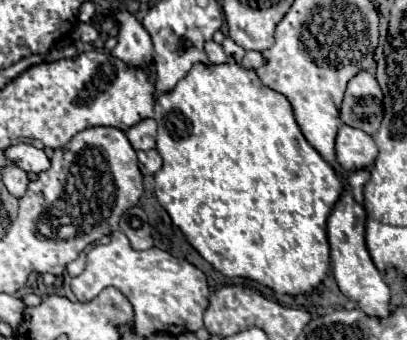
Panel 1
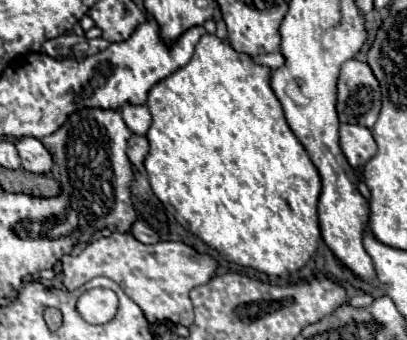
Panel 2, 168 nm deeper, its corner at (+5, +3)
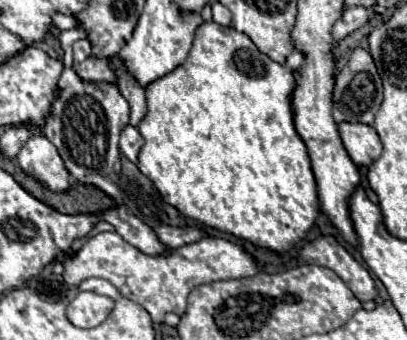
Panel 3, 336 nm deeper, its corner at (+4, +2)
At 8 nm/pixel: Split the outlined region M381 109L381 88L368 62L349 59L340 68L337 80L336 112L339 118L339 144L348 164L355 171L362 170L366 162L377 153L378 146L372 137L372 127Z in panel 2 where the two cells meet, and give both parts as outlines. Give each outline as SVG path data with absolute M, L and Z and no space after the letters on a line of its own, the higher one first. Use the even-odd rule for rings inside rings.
M357 58L345 61L337 80L336 112L339 122L372 130L380 109L380 84L368 62Z
M350 123L339 124L339 144L355 171L362 170L378 150L370 129Z

